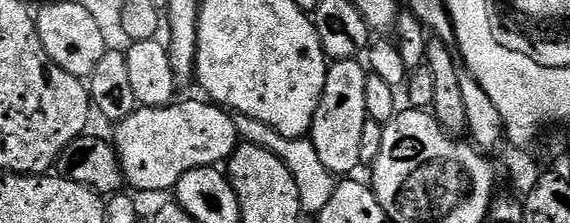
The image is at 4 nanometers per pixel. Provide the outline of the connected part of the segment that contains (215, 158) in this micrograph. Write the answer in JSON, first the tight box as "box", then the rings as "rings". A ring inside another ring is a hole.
{"box":[116,100,239,193],"rings":[[[204,100],[180,101],[163,109],[139,107],[116,126],[117,158],[130,190],[138,189],[141,193],[176,190],[187,171],[220,166],[237,149],[239,138],[232,112]]]}

